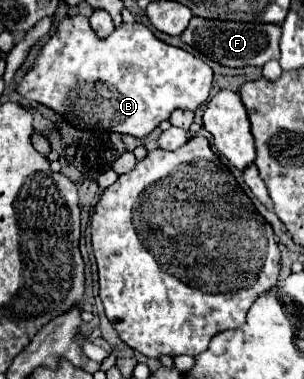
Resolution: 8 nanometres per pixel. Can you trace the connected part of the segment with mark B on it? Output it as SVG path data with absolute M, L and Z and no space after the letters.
M67 17L59 23L55 35L43 45L33 69L17 85L17 91L31 101L39 101L61 113L73 127L103 129L129 133L135 137L149 135L161 121L169 119L175 109L195 111L209 97L213 69L199 57L159 41L143 23L123 23L107 39L95 39L87 17Z

